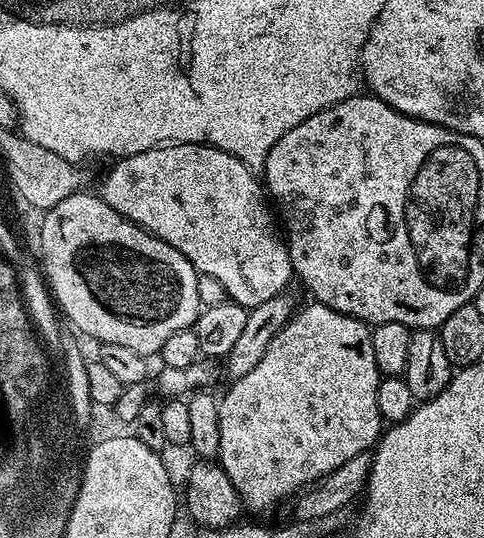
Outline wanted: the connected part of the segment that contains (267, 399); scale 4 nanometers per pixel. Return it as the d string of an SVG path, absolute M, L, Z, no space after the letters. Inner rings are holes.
M308 303L296 310L289 322L277 332L271 339L267 351L263 351L263 359L247 371L247 375L236 378L232 382L233 386L222 396L219 401L219 451L217 457L221 469L231 479L235 491L241 497L246 510L254 509L257 513L265 513L268 509L276 507L280 501L292 498L301 492L302 489L312 486L314 483L329 476L335 467L343 467L347 459L352 459L360 453L370 452L376 446L383 433L383 422L379 415L379 403L377 402L377 392L382 375L375 363L375 351L371 348L371 329L365 322L343 315L331 307L320 303Z

